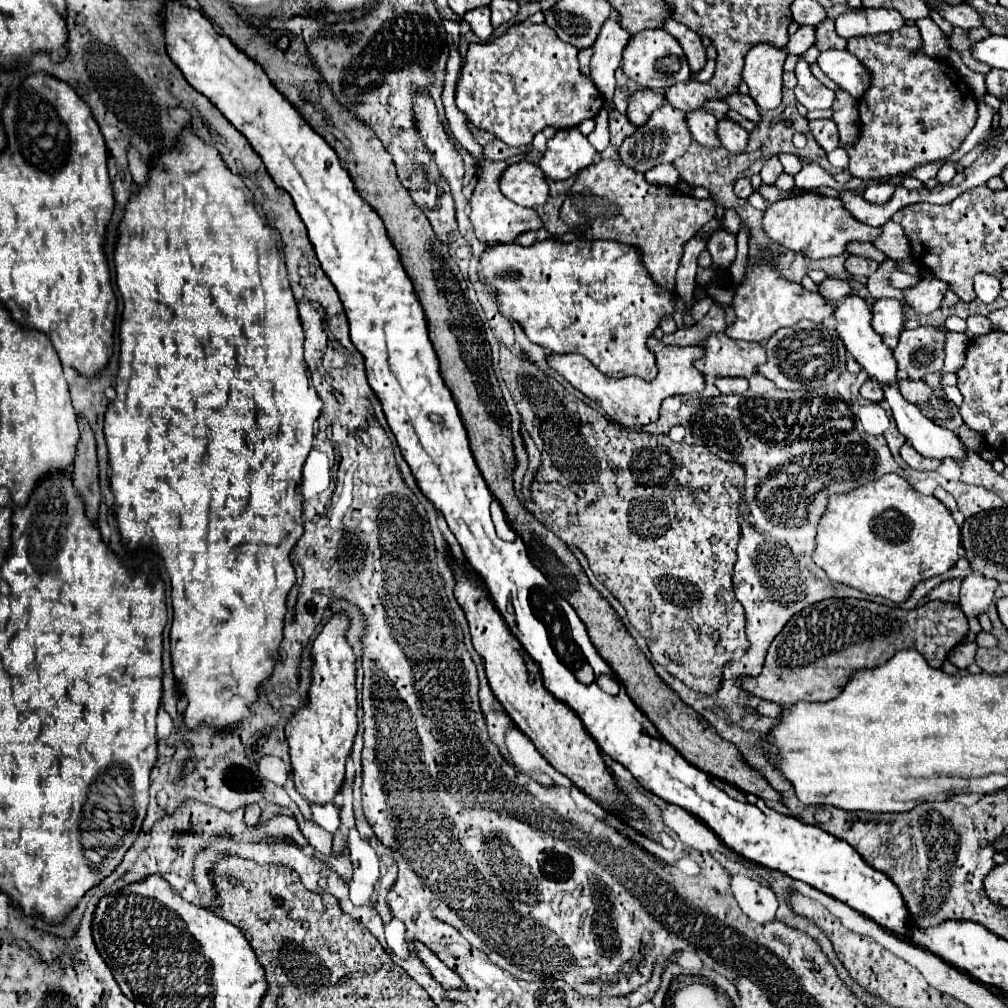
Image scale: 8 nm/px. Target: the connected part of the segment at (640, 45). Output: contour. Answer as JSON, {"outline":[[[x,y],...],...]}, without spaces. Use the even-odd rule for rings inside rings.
{"outline":[[[651,29],[633,35],[627,51],[623,53],[623,71],[629,79],[647,89],[667,89],[691,77],[691,69],[679,41],[665,29]]]}

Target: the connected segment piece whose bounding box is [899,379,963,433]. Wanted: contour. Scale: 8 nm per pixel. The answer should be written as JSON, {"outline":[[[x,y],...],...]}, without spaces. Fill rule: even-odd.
{"outline":[[[899,381],[899,389],[903,391],[903,397],[911,403],[915,403],[921,413],[937,423],[939,427],[947,427],[949,431],[957,433],[963,425],[963,419],[959,415],[959,407],[947,399],[945,391],[929,387],[925,381]]]}

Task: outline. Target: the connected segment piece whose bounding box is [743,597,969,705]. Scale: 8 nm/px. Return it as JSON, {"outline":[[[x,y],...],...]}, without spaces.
{"outline":[[[823,599],[789,619],[771,643],[761,675],[743,677],[743,689],[779,705],[831,701],[843,691],[853,673],[883,665],[901,649],[919,649],[927,663],[939,669],[949,651],[959,645],[967,633],[967,617],[959,603],[931,601],[919,607],[919,611],[903,609],[901,617],[901,607],[863,599]]]}

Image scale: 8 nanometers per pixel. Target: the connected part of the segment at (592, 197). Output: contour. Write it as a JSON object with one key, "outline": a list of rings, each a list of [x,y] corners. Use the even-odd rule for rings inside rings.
{"outline":[[[601,159],[585,167],[561,207],[561,219],[571,227],[587,225],[587,239],[613,239],[635,245],[645,255],[645,267],[653,279],[667,287],[675,287],[675,271],[681,259],[683,243],[699,233],[699,229],[715,217],[715,203],[711,199],[697,199],[681,193],[677,187],[651,185],[643,173],[623,167],[613,159]]]}

